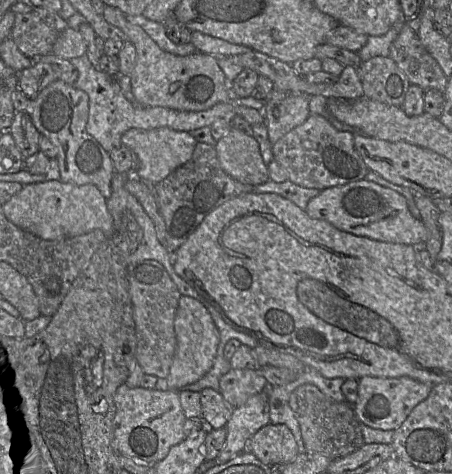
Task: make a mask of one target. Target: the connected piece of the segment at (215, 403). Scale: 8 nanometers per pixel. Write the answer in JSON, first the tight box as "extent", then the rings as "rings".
{"extent":[200,389,233,429],"rings":[[[203,389],[200,392],[201,419],[208,429],[225,428],[231,418],[233,407],[216,390]]]}

